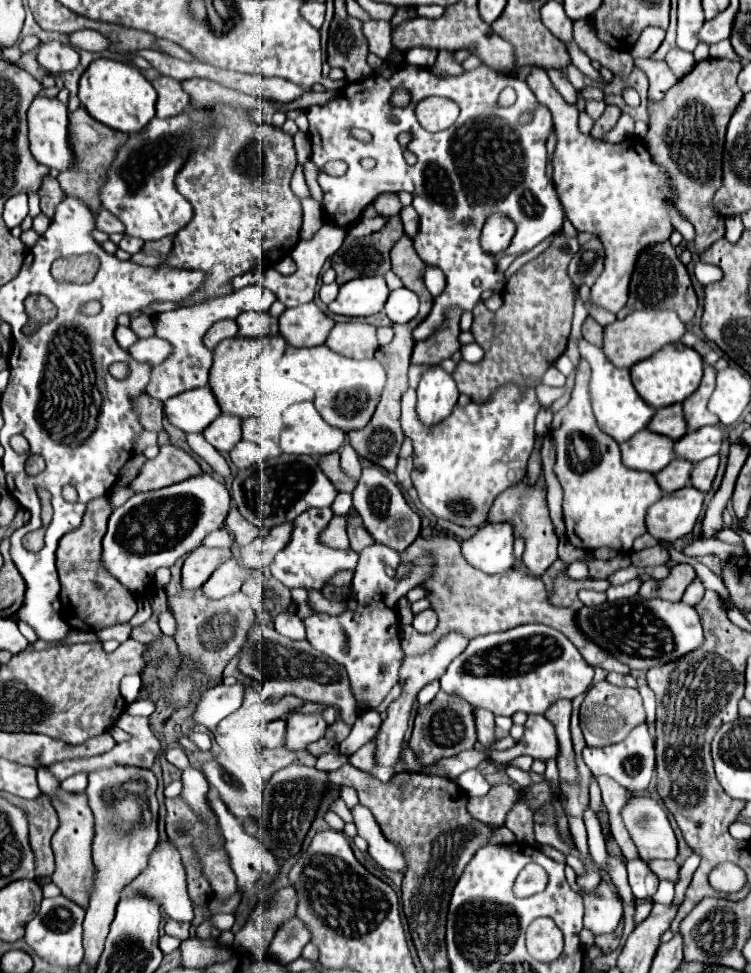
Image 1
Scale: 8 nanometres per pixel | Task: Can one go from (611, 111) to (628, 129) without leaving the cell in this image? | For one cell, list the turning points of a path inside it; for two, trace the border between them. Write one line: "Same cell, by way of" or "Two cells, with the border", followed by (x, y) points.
Two cells, with the border (601, 140), (605, 136), (605, 133), (608, 132), (608, 130), (611, 130), (618, 123), (620, 116), (624, 113)

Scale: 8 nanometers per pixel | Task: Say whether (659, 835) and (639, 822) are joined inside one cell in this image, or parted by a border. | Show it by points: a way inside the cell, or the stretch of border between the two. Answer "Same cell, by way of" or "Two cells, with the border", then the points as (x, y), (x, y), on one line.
Same cell, by way of (649, 827)

